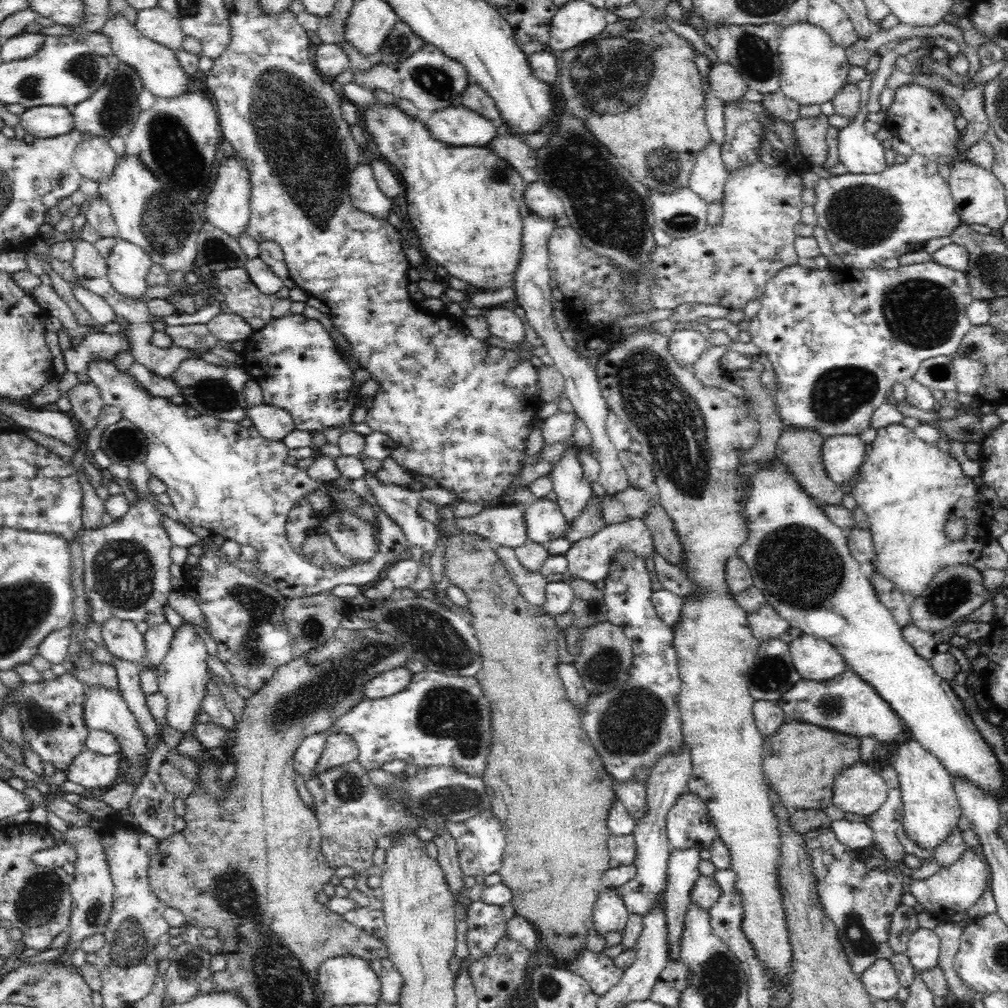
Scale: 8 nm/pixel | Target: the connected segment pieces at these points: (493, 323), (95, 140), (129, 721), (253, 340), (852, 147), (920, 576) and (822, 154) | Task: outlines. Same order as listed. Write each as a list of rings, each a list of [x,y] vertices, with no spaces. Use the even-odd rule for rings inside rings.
[[[497,305],[484,309],[484,319],[490,327],[490,334],[502,338],[510,344],[520,344],[526,340],[524,323],[516,316],[510,305]]]
[[[89,137],[78,144],[73,156],[74,167],[83,179],[99,184],[108,179],[116,168],[118,158],[104,137]]]
[[[90,687],[86,689],[85,696],[84,720],[86,720],[86,726],[92,730],[105,730],[115,736],[121,748],[119,755],[122,754],[122,758],[125,758],[126,762],[130,763],[123,782],[134,782],[134,780],[139,782],[147,772],[147,770],[140,768],[141,759],[142,757],[150,759],[151,751],[146,736],[142,733],[142,727],[138,724],[138,719],[130,710],[128,703],[122,699],[121,693],[110,688]]]
[[[287,314],[273,318],[264,328],[253,331],[240,345],[244,357],[243,367],[250,373],[263,391],[263,402],[286,410],[294,420],[295,428],[314,432],[324,432],[326,428],[348,430],[354,424],[352,415],[361,401],[359,386],[354,384],[354,369],[346,364],[344,355],[338,351],[336,342],[318,320],[305,315]]]
[[[867,108],[859,110],[855,119],[838,134],[839,155],[841,163],[848,168],[849,173],[879,174],[889,168],[891,154],[884,149],[883,142],[868,134],[864,129],[864,122],[868,116]]]
[[[902,423],[890,424],[877,430],[877,436],[868,450],[859,476],[849,493],[854,497],[858,506],[868,515],[870,532],[874,547],[874,562],[866,571],[879,572],[893,582],[903,594],[920,596],[932,582],[932,578],[954,564],[980,565],[979,561],[984,546],[990,544],[990,526],[988,516],[980,508],[978,487],[973,479],[964,475],[959,463],[960,459],[953,458],[950,452],[944,453],[937,445],[932,446],[920,440],[913,429],[906,428]],[[950,516],[966,520],[966,534],[960,540],[952,541],[944,531]]]
[[[823,113],[814,118],[799,118],[792,122],[796,145],[813,165],[826,164],[828,158],[827,131],[831,127],[828,117]]]

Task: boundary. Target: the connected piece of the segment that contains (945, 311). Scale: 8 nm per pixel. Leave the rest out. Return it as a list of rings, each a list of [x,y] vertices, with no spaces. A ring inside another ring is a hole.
[[[936,261],[922,262],[906,266],[898,266],[896,270],[885,270],[884,268],[868,268],[858,270],[845,268],[839,271],[830,269],[813,270],[795,265],[782,268],[767,284],[765,291],[760,296],[761,308],[758,313],[749,319],[748,331],[751,341],[758,346],[761,354],[768,357],[770,364],[779,380],[779,389],[774,400],[778,403],[780,420],[778,424],[786,427],[810,428],[818,431],[825,439],[830,435],[859,435],[863,430],[870,428],[870,420],[874,409],[886,402],[886,394],[892,390],[897,382],[910,379],[916,374],[920,363],[933,356],[951,356],[956,354],[961,340],[970,332],[973,324],[968,320],[967,308],[975,298],[971,295],[969,276],[966,271],[949,268]],[[864,298],[868,304],[868,310],[862,314],[852,312],[852,304]]]

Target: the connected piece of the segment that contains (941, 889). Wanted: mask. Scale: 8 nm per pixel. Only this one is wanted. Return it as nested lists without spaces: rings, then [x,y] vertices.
[[[967,848],[952,866],[940,869],[930,878],[912,880],[906,890],[916,897],[918,904],[924,906],[924,910],[943,919],[950,913],[966,912],[972,908],[986,890],[988,886],[986,880],[988,880],[986,864],[980,856]]]

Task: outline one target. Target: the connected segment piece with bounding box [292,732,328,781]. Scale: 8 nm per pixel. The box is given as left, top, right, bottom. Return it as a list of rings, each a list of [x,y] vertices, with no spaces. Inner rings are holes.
[[[316,732],[306,736],[300,743],[300,747],[295,751],[293,768],[306,781],[314,777],[320,758],[326,746],[327,732]]]

